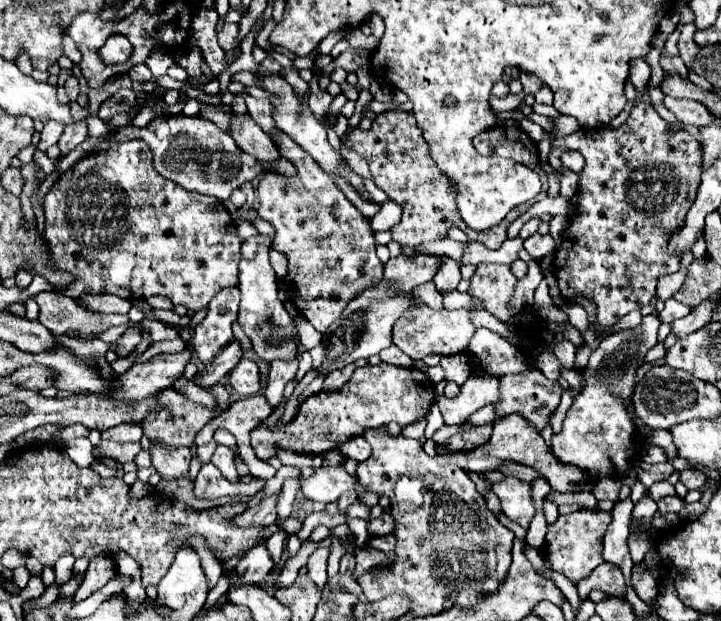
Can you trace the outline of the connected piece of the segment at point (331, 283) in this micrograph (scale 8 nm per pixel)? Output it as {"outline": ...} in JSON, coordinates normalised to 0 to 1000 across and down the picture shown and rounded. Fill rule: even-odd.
{"outline":[[[384,214],[384,237],[390,240],[390,250],[398,253],[412,272],[415,272],[415,288],[401,288],[401,295],[406,298],[406,304],[395,304],[390,298],[390,291],[384,291],[384,285],[365,282],[356,301],[359,311],[359,349],[373,356],[381,366],[381,380],[377,399],[397,411],[399,419],[399,440],[394,448],[398,459],[398,475],[401,483],[406,485],[415,498],[415,504],[442,533],[451,536],[456,530],[456,523],[476,504],[479,491],[495,478],[495,472],[501,465],[506,465],[506,459],[517,459],[517,452],[528,452],[531,446],[531,427],[526,420],[526,414],[520,411],[520,382],[517,382],[517,369],[512,366],[512,356],[484,327],[484,320],[462,298],[462,291],[451,282],[451,275],[440,266],[440,259],[434,259],[434,253],[429,253],[429,246],[423,246],[423,240],[417,240],[417,233],[412,233],[404,221],[398,221],[395,214]],[[451,378],[454,385],[448,391],[440,391],[437,382]]]}

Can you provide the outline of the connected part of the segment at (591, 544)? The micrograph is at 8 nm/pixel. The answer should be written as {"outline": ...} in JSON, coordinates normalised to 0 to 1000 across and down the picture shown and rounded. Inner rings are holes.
{"outline":[[[798,823],[789,829],[775,829],[775,836],[759,849],[756,874],[753,874],[753,897],[764,907],[767,919],[784,923],[795,939],[814,929],[828,910],[836,907],[834,900],[834,868],[839,862],[839,852],[847,839],[847,826],[836,823]]]}

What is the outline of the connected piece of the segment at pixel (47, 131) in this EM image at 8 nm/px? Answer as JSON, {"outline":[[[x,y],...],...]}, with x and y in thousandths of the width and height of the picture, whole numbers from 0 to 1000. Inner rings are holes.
{"outline":[[[65,195],[65,198],[62,198],[62,205],[60,205],[60,211],[57,211],[57,227],[54,227],[51,240],[54,240],[54,243],[62,243],[68,233],[76,233],[76,230],[82,227],[82,221],[85,221],[87,208],[90,208],[90,201],[87,201],[87,198]]]}

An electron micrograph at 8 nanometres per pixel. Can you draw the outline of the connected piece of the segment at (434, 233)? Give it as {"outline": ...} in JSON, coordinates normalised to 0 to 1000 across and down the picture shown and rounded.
{"outline":[[[542,176],[531,185],[523,185],[512,211],[484,211],[479,237],[498,246],[509,259],[517,295],[559,337],[556,356],[542,366],[542,385],[556,395],[559,411],[573,414],[581,407],[581,395],[617,385],[620,372],[628,362],[653,372],[634,340],[631,304],[626,301],[626,295],[614,295],[617,282],[609,279],[603,256],[595,250],[595,233],[587,224],[587,214],[570,182]]]}

